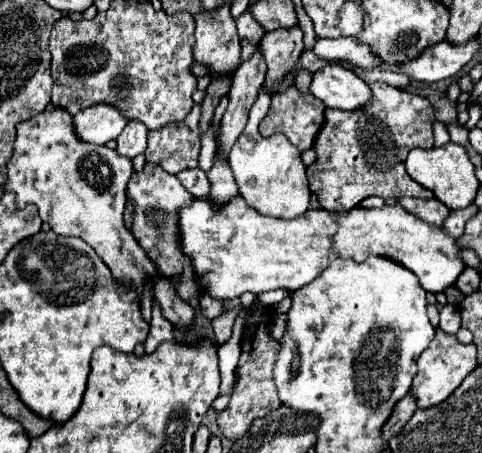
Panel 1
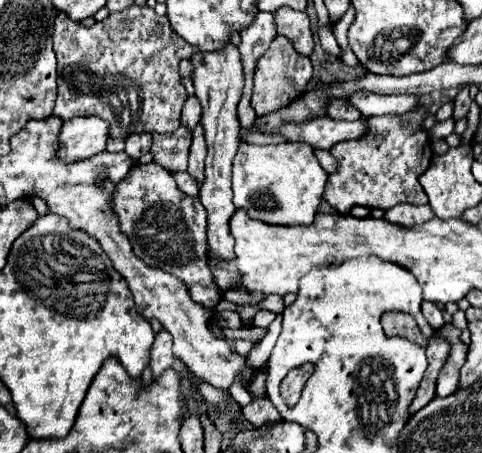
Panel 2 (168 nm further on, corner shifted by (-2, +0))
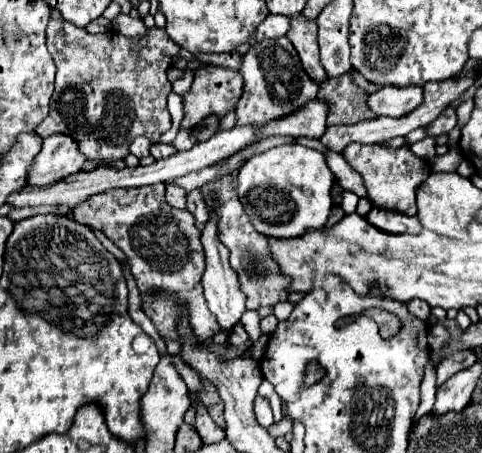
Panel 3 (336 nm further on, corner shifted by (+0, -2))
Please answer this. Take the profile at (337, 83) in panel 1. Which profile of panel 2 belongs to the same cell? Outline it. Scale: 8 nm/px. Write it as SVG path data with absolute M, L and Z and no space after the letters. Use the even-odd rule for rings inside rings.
M354 92L352 98L346 98L356 106L362 116L382 116L382 114L404 114L418 104L418 96L384 96L372 92Z

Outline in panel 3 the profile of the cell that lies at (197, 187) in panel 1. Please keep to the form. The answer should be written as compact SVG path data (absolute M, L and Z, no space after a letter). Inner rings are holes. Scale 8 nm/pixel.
M168 186L166 188L166 202L172 208L186 208L186 190L180 186Z

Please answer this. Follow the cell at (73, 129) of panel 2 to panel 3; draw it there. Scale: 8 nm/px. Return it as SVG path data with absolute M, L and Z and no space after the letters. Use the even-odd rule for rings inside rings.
M52 134L44 138L40 154L26 172L26 182L30 186L46 186L76 174L84 164L84 156L78 152L76 142L66 134Z

